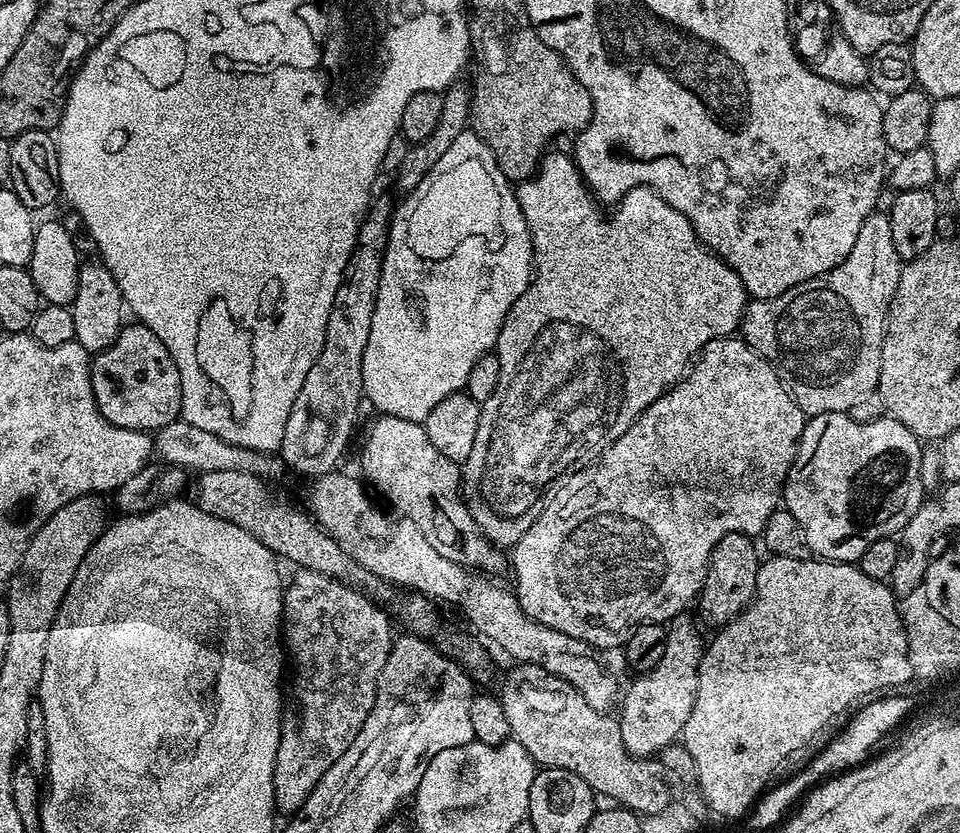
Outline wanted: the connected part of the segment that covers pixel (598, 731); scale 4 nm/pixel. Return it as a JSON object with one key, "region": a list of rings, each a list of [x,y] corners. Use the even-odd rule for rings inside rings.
{"region":[[[525,664],[519,670],[519,674],[512,672],[505,678],[504,685],[498,691],[498,699],[502,710],[506,710],[506,722],[510,722],[511,737],[526,747],[537,765],[568,770],[582,778],[592,788],[593,793],[607,793],[621,807],[629,808],[642,816],[654,815],[671,803],[672,797],[667,784],[670,772],[658,758],[632,756],[626,750],[621,726],[613,715],[602,713],[596,707],[590,706],[589,700],[572,683],[542,670],[541,667]]]}

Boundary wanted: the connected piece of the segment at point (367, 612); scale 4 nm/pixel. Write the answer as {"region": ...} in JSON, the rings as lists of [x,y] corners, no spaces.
{"region":[[[299,569],[284,593],[282,640],[290,653],[292,692],[296,695],[296,716],[285,715],[280,726],[278,758],[274,762],[274,798],[277,813],[294,814],[306,802],[310,790],[318,786],[322,774],[330,770],[346,746],[358,738],[366,714],[374,706],[378,690],[378,674],[386,666],[386,658],[394,643],[394,631],[388,616],[372,601],[371,595],[331,580],[326,574]]]}

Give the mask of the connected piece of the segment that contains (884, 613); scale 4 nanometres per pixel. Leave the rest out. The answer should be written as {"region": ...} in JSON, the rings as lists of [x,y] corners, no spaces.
{"region":[[[781,556],[765,559],[758,570],[754,598],[739,616],[736,616],[731,623],[723,625],[717,632],[720,633],[713,640],[709,639],[704,649],[704,657],[700,663],[698,694],[694,698],[694,710],[690,710],[690,718],[686,722],[682,737],[682,743],[686,746],[686,750],[690,750],[694,766],[697,767],[696,782],[698,787],[700,786],[699,795],[704,798],[715,815],[717,812],[720,816],[740,816],[744,811],[748,812],[765,791],[769,783],[767,780],[775,774],[776,767],[787,756],[794,755],[803,744],[810,743],[839,712],[846,711],[855,700],[863,701],[873,694],[899,689],[896,688],[899,684],[906,683],[908,679],[912,680],[914,676],[912,662],[907,652],[907,634],[904,632],[896,594],[885,581],[866,578],[866,574],[862,574],[862,570],[855,563],[838,564],[834,560],[819,558],[799,560]]]}

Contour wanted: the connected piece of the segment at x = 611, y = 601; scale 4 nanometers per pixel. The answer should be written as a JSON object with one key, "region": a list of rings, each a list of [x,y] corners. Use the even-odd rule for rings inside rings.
{"region":[[[722,336],[718,340],[712,340],[704,347],[704,351],[700,353],[695,361],[694,367],[685,375],[683,380],[679,380],[668,391],[662,393],[659,398],[648,408],[643,414],[636,419],[630,426],[630,430],[626,430],[626,434],[622,434],[622,438],[610,445],[607,450],[593,462],[589,468],[583,468],[578,474],[571,476],[559,490],[556,491],[556,496],[546,506],[546,510],[542,510],[542,514],[538,518],[538,522],[534,522],[534,526],[530,526],[530,530],[526,530],[526,534],[522,534],[522,538],[518,538],[516,544],[511,545],[512,552],[512,572],[516,575],[516,588],[514,587],[514,595],[518,603],[522,606],[522,610],[529,616],[531,620],[537,620],[542,626],[550,626],[554,630],[562,630],[562,634],[570,634],[570,638],[578,638],[582,642],[591,644],[597,650],[603,648],[612,648],[621,643],[627,637],[632,629],[637,628],[639,624],[664,624],[671,622],[675,616],[681,615],[685,611],[684,608],[688,603],[695,601],[699,597],[704,579],[708,573],[708,563],[714,554],[714,546],[718,546],[718,542],[722,542],[722,538],[726,538],[726,534],[734,534],[741,532],[753,538],[759,537],[764,531],[766,522],[770,518],[770,514],[774,514],[777,508],[781,507],[782,497],[784,494],[784,481],[788,479],[788,471],[792,469],[792,464],[796,461],[796,447],[800,445],[800,435],[804,429],[806,417],[802,409],[796,405],[796,400],[792,393],[784,387],[783,380],[773,368],[772,364],[766,359],[758,355],[751,346],[743,340],[743,338],[733,338],[732,336]]]}

